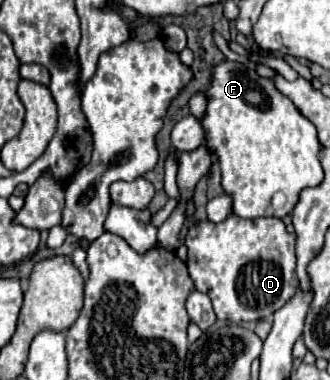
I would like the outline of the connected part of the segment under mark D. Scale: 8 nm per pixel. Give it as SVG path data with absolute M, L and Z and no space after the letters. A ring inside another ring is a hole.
M228 216L224 222L214 224L210 220L196 220L188 230L184 244L188 246L188 272L198 292L210 296L214 312L222 320L232 322L256 322L270 318L282 308L298 290L296 276L296 234L288 232L280 218L240 218Z

